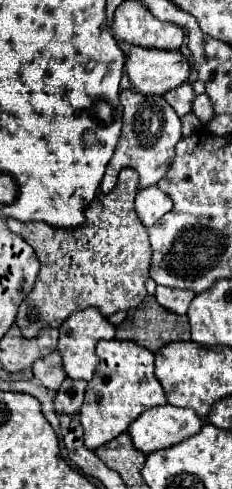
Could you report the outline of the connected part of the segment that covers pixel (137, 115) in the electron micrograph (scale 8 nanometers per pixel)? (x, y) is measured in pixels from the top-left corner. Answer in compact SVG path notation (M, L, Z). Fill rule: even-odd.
M128 88L120 94L120 102L124 108L124 126L122 126L122 136L118 140L116 152L106 168L106 176L100 186L104 194L108 194L116 186L118 172L122 168L134 168L140 174L140 188L158 184L158 180L168 172L168 168L174 160L176 142L182 138L180 116L164 100L164 96L160 96L160 94L146 96L146 94L140 94L132 88Z

